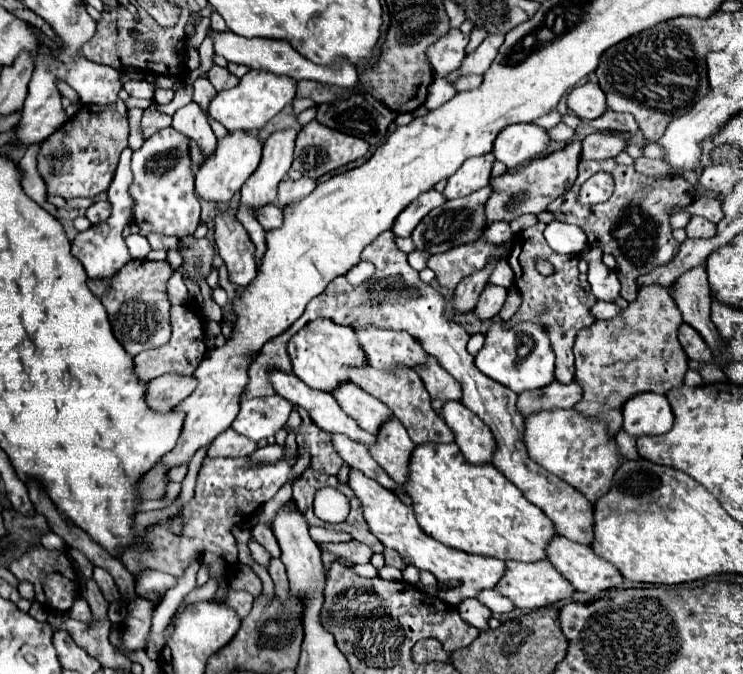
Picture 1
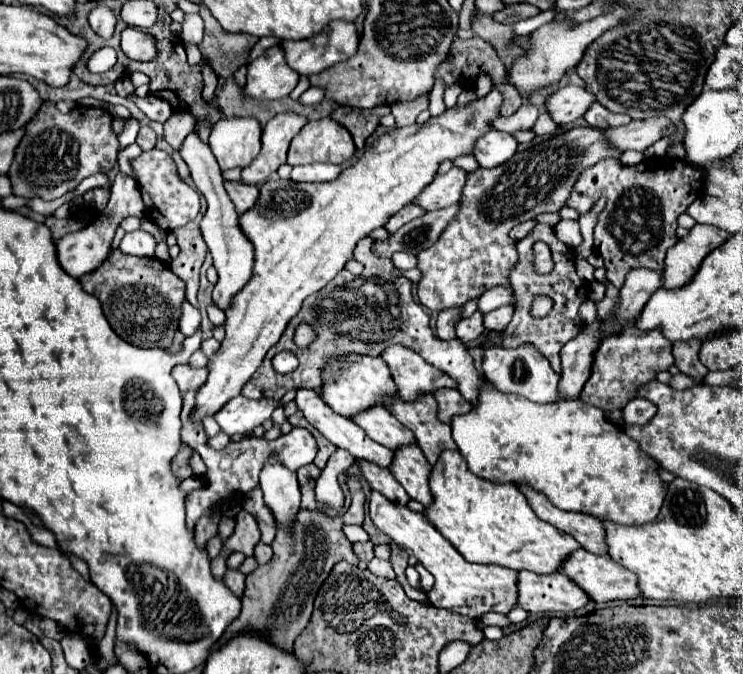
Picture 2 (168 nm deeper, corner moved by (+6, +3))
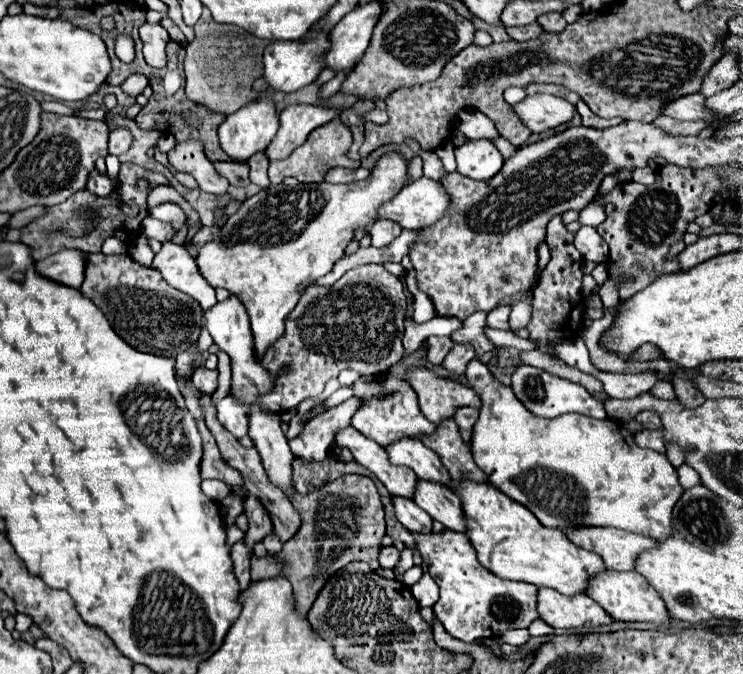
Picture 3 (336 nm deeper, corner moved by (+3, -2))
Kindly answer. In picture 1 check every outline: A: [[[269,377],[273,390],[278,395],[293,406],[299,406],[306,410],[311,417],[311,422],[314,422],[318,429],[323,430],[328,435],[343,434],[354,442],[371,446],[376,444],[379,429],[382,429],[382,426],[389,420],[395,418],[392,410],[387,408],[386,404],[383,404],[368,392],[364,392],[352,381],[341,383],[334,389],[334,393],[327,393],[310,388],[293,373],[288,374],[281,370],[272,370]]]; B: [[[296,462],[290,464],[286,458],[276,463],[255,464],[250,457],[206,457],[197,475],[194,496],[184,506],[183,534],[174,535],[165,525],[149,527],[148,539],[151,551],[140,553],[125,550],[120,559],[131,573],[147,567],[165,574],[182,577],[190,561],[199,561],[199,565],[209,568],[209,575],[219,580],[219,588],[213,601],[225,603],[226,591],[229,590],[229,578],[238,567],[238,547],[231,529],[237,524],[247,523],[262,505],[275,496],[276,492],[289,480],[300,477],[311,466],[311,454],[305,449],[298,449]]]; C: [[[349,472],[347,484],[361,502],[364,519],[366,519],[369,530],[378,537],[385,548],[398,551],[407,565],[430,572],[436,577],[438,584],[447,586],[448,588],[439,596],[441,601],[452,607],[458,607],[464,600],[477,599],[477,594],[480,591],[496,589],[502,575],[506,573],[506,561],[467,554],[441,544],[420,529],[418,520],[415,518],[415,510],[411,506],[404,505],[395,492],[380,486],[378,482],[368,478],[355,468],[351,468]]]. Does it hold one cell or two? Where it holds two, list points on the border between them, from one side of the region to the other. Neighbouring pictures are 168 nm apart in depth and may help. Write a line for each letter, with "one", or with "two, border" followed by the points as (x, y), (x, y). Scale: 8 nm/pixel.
A: two, border (332, 393), (331, 395), (339, 407), (363, 429), (375, 436)
B: one
C: one

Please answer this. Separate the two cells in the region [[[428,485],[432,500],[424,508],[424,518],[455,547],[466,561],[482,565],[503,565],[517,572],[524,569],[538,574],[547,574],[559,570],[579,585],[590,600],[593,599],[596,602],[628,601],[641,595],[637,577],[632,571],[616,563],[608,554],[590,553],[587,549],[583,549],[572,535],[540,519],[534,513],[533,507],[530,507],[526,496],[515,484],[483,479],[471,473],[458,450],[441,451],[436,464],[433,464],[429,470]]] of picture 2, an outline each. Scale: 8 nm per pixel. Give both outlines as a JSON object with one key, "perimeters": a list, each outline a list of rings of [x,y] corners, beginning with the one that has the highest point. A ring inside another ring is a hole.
{"perimeters":[[[[458,450],[441,451],[436,464],[433,464],[429,470],[428,485],[432,500],[424,508],[424,518],[455,547],[466,561],[471,563],[503,565],[517,572],[524,569],[538,574],[547,574],[559,570],[563,559],[581,546],[572,535],[540,519],[534,513],[533,507],[530,507],[526,496],[515,484],[483,479],[471,473]]],[[[582,546],[563,559],[559,571],[572,579],[576,585],[579,585],[590,600],[593,599],[596,602],[628,601],[641,595],[637,577],[632,571],[616,563],[608,554],[595,555],[587,549],[583,549]]]]}

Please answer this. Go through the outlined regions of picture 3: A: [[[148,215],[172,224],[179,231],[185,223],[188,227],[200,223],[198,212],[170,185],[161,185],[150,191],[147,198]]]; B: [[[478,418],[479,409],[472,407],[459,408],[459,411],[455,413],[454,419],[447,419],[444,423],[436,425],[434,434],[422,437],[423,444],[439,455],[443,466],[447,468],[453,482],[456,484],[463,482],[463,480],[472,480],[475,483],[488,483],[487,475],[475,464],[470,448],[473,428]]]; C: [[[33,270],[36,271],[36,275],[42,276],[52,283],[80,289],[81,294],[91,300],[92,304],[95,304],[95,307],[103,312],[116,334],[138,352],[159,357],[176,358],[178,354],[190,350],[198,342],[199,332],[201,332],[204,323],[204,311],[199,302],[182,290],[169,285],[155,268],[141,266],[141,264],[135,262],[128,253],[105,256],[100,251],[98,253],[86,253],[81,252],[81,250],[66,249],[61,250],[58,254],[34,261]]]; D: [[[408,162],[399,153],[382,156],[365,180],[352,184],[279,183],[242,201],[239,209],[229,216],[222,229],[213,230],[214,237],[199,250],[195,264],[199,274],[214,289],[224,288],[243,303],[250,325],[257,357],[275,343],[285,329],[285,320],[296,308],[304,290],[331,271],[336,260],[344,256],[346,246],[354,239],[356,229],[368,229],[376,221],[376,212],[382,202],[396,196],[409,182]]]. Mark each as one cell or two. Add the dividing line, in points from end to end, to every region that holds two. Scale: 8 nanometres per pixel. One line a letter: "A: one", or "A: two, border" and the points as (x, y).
A: two, border (148, 209), (154, 205), (172, 202), (186, 215), (187, 222)
B: two, border (454, 419), (460, 436), (469, 445)
C: two, border (85, 252), (83, 255), (83, 280), (80, 289)
D: one

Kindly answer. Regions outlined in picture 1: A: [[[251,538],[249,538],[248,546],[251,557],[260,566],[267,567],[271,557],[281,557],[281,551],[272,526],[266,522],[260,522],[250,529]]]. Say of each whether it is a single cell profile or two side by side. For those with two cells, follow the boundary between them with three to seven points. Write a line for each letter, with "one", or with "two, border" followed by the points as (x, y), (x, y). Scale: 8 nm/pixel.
A: two, border (251, 537), (258, 542), (270, 557)

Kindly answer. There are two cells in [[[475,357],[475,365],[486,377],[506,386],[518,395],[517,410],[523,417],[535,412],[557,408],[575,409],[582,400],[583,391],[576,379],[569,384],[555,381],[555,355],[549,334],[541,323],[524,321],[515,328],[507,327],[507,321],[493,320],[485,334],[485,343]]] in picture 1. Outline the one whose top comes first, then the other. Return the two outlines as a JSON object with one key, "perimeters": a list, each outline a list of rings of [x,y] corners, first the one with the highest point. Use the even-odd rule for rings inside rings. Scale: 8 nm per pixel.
{"perimeters":[[[[493,320],[485,334],[485,343],[475,357],[475,365],[486,377],[506,386],[516,395],[534,391],[555,383],[555,355],[549,334],[541,323],[524,321],[515,328],[507,327],[507,321]]],[[[576,379],[569,384],[555,382],[544,388],[519,394],[517,410],[523,414],[523,417],[528,417],[529,414],[544,410],[575,409],[575,406],[582,400],[582,396],[582,387]]]]}

